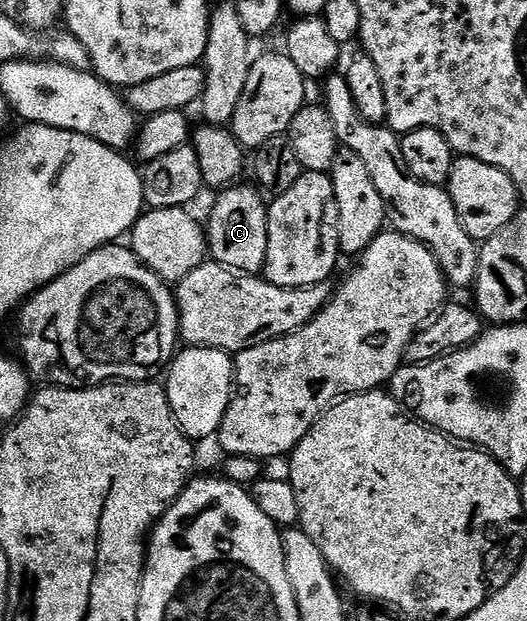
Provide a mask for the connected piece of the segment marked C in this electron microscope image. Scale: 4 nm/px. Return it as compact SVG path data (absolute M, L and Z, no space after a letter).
M234 184L218 193L221 195L209 214L209 226L207 222L207 250L214 262L237 270L240 274L260 275L267 260L269 206L256 185L241 185Z

